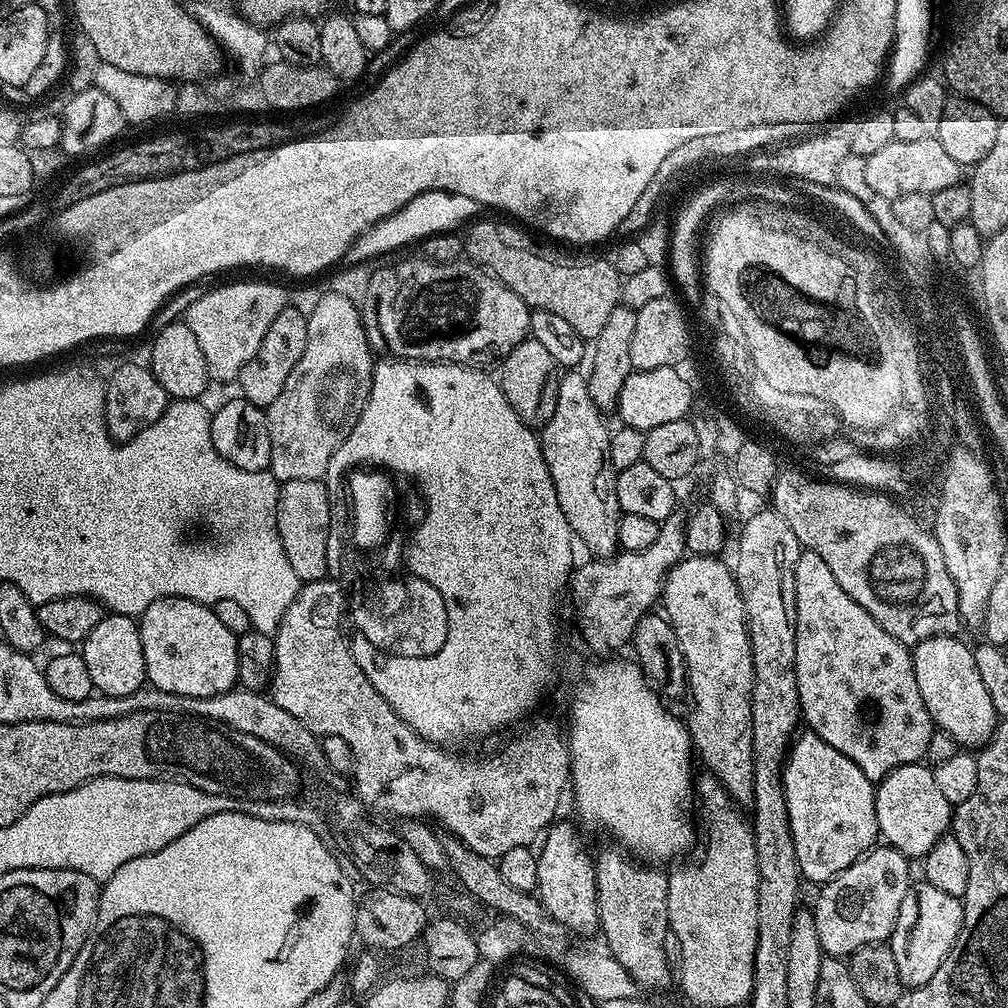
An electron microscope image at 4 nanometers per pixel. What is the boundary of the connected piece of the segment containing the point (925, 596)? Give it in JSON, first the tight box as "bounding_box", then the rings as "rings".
{"bounding_box":[771,470,962,646],"rings":[[[784,470],[777,475],[771,484],[771,507],[778,514],[782,514],[782,518],[786,518],[787,524],[790,525],[790,530],[794,530],[794,538],[798,538],[801,549],[818,554],[818,558],[822,558],[822,562],[826,562],[826,566],[830,566],[830,574],[834,574],[834,578],[838,578],[838,586],[842,586],[842,590],[846,590],[846,594],[850,594],[850,598],[854,598],[854,602],[858,602],[858,606],[862,606],[862,610],[866,610],[866,614],[870,614],[870,618],[874,618],[874,622],[878,622],[878,626],[882,626],[882,630],[886,630],[886,634],[898,638],[901,644],[914,646],[926,638],[956,636],[959,633],[959,628],[962,628],[960,611],[958,610],[958,594],[956,593],[954,582],[950,578],[950,570],[946,570],[946,558],[942,558],[942,546],[938,546],[935,535],[929,529],[927,532],[900,505],[903,503],[897,502],[890,495],[878,491],[861,490],[848,484],[833,483],[825,478],[817,479],[811,480],[804,472],[785,472]]]}

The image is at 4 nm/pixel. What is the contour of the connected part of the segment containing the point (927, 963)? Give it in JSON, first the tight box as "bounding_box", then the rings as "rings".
{"bounding_box":[890,882,964,990],"rings":[[[927,882],[913,883],[898,910],[897,924],[890,937],[890,947],[894,954],[895,965],[898,966],[898,977],[903,987],[911,990],[930,982],[938,966],[950,954],[954,942],[960,933],[964,906],[961,897],[942,894]]]}

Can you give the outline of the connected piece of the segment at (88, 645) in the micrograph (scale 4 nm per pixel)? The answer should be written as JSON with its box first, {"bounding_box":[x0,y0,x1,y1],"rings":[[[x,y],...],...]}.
{"bounding_box":[82,614,146,696],"rings":[[[106,614],[82,641],[82,655],[86,670],[90,670],[92,687],[99,695],[125,696],[145,687],[146,658],[142,650],[140,625],[133,617]]]}

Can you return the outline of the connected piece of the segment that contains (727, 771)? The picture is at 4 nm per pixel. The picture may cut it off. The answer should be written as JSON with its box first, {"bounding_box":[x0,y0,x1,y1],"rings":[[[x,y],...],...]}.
{"bounding_box":[662,555,754,809],"rings":[[[689,555],[678,561],[664,579],[662,593],[663,615],[672,624],[681,644],[688,676],[687,695],[692,698],[686,727],[693,749],[704,759],[711,776],[730,794],[741,809],[754,805],[754,730],[752,729],[752,687],[754,686],[754,658],[748,633],[746,606],[740,588],[736,585],[733,569],[715,556]]]}

